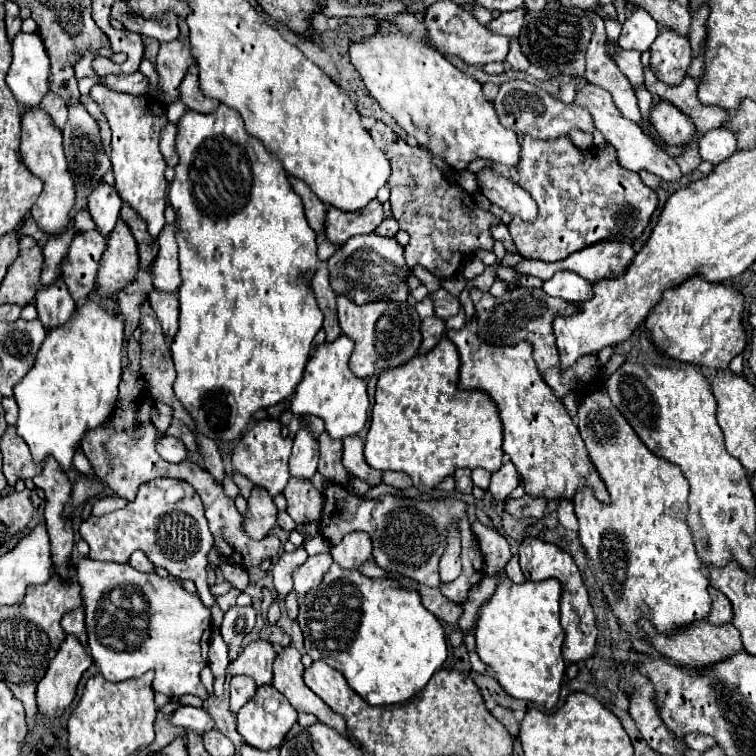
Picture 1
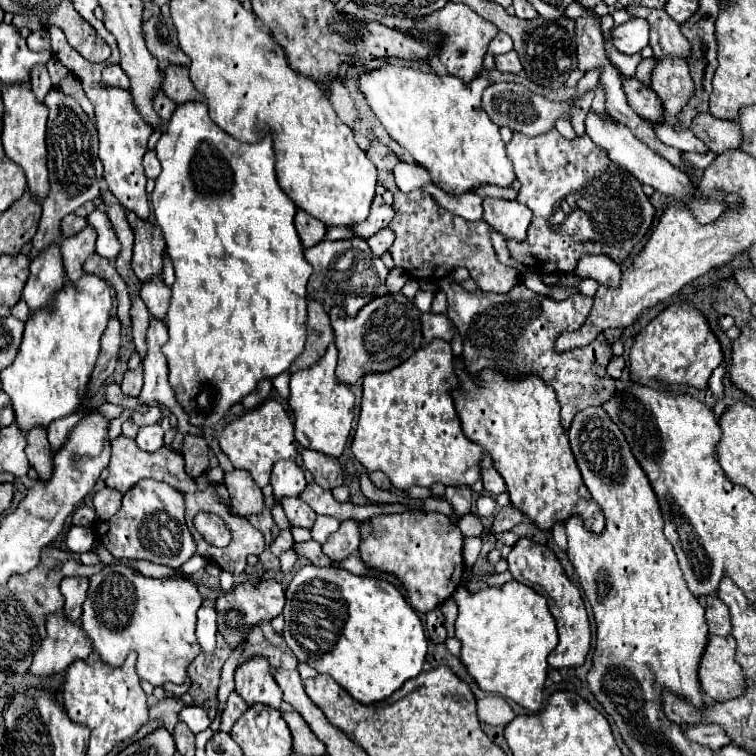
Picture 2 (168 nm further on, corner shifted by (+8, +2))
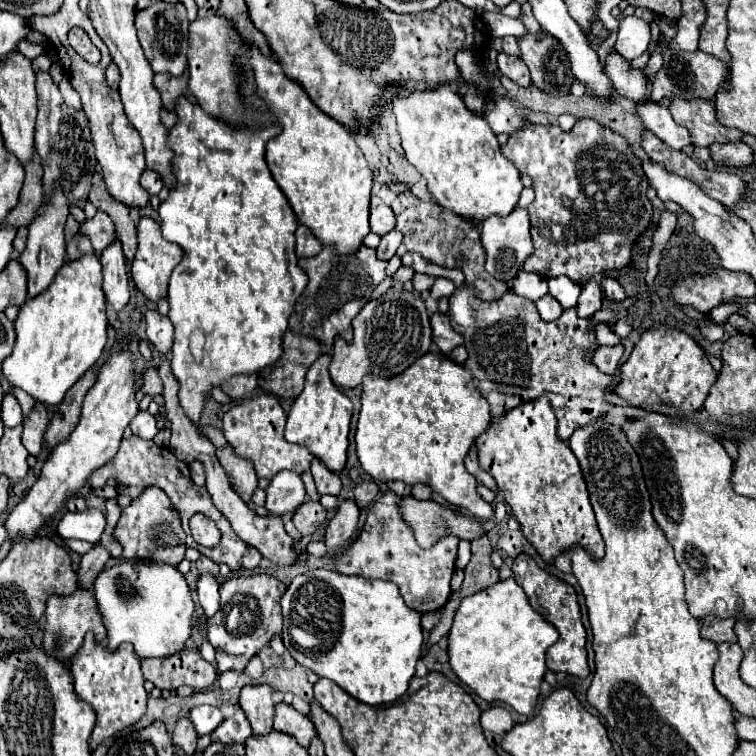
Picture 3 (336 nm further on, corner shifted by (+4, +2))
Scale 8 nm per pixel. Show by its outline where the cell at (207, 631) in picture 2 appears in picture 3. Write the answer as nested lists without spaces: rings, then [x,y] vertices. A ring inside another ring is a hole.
[[[202,572],[198,580],[198,600],[204,608],[206,616],[212,616],[220,608],[220,594],[218,594],[218,578],[210,572]]]

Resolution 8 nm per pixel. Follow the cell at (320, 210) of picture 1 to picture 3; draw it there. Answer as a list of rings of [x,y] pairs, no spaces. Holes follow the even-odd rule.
[[[298,226],[296,230],[296,256],[316,256],[322,250],[322,244],[312,236],[312,232],[304,226]]]

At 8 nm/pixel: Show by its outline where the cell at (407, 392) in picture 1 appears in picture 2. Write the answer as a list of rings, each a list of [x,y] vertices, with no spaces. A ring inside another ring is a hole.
[[[434,338],[430,344],[416,350],[416,354],[412,354],[412,358],[402,362],[396,370],[364,376],[362,410],[352,440],[352,454],[364,468],[368,468],[368,472],[384,472],[398,490],[408,490],[412,486],[432,486],[436,482],[446,486],[472,486],[476,480],[480,480],[480,458],[484,458],[484,450],[476,446],[476,442],[464,438],[454,400],[450,396],[450,390],[456,386],[452,360],[454,354],[450,342]]]

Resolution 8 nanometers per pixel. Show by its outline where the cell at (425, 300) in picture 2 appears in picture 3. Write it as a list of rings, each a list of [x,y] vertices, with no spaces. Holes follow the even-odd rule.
[[[436,278],[436,282],[434,282],[434,286],[432,286],[432,296],[438,300],[438,298],[442,298],[442,296],[450,296],[454,292],[454,284],[450,282],[450,280],[446,280],[446,278]]]

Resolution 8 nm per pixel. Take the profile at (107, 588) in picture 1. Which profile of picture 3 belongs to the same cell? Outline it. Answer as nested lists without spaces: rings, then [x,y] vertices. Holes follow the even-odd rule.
[[[140,560],[140,562],[118,562],[106,570],[102,570],[96,576],[96,582],[92,586],[92,592],[98,600],[104,626],[108,630],[108,648],[116,650],[118,644],[130,642],[140,658],[160,658],[180,652],[186,646],[186,640],[192,634],[194,626],[194,602],[190,598],[188,584],[184,576],[164,562],[152,562],[152,560]]]

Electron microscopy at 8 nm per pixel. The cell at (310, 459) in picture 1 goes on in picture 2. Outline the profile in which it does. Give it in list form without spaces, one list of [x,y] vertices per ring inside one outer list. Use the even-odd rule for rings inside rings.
[[[280,460],[274,464],[272,480],[274,498],[286,498],[286,496],[298,496],[306,488],[304,480],[304,468],[298,466],[294,460]]]

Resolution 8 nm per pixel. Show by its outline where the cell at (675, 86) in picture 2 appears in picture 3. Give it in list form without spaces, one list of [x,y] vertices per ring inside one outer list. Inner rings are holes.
[[[674,98],[670,102],[670,114],[678,122],[678,126],[684,126],[692,134],[694,146],[712,146],[716,142],[736,142],[742,140],[740,130],[726,128],[718,122],[714,104],[708,100],[684,100]]]

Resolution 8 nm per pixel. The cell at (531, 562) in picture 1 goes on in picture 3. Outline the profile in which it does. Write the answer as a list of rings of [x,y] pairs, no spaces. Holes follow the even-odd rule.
[[[520,554],[514,560],[512,572],[514,572],[514,580],[522,586],[530,604],[534,606],[534,610],[540,612],[540,616],[544,620],[548,620],[560,632],[558,642],[552,648],[548,648],[548,652],[546,652],[548,670],[566,672],[566,674],[572,674],[578,678],[586,678],[590,674],[588,662],[586,662],[586,630],[580,622],[580,606],[578,606],[576,590],[570,584],[560,582],[558,578],[554,578],[546,570],[538,568],[538,564],[526,554]]]

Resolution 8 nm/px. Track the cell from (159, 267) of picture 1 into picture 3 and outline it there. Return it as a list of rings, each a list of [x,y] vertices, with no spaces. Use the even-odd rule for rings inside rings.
[[[148,310],[144,314],[144,320],[146,320],[146,336],[148,340],[152,342],[152,346],[162,354],[166,356],[172,348],[172,336],[174,336],[174,326],[172,322],[162,316],[160,312],[156,310]]]

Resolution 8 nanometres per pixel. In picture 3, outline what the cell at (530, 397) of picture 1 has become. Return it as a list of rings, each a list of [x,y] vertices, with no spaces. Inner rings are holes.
[[[546,396],[520,404],[514,410],[506,412],[500,418],[500,424],[492,424],[482,436],[476,438],[478,464],[496,480],[498,490],[502,492],[504,502],[510,506],[510,512],[518,520],[524,538],[538,550],[546,564],[552,564],[562,552],[574,546],[582,546],[594,560],[600,560],[604,556],[604,540],[596,526],[586,482],[576,456],[572,454],[568,444],[556,436],[556,428],[558,420]]]

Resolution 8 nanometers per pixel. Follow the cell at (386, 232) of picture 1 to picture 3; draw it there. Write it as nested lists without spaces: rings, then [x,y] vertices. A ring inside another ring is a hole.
[[[392,230],[392,232],[384,234],[382,240],[380,240],[380,246],[376,248],[378,258],[380,260],[390,260],[396,254],[396,250],[398,250],[400,244],[402,244],[402,234],[398,230]]]

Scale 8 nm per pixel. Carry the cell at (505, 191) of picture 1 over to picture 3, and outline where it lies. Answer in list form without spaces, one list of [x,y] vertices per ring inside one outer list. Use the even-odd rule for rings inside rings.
[[[514,208],[504,218],[490,216],[488,220],[484,220],[480,238],[486,250],[486,270],[488,274],[492,274],[496,280],[502,280],[502,282],[512,282],[518,276],[524,260],[534,252],[532,238],[530,238],[530,220],[524,208]]]

